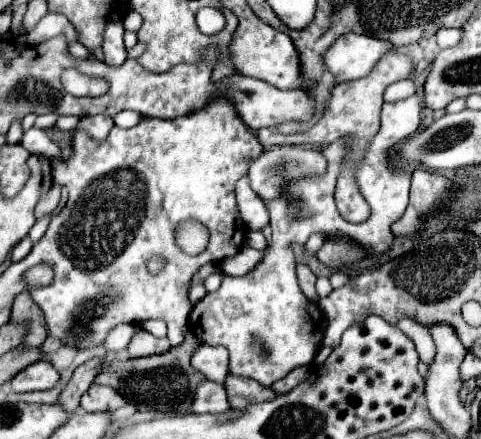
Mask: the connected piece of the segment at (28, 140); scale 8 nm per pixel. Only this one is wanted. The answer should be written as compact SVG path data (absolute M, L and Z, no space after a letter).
M28 129L20 141L20 145L24 145L30 153L42 153L42 155L50 155L52 163L57 163L62 161L61 150L52 143L48 141L48 135L42 131L42 129Z

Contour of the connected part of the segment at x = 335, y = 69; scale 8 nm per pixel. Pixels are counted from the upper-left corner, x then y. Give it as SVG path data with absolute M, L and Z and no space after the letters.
M348 33L340 35L340 39L336 39L336 43L332 43L332 47L324 53L324 65L334 75L336 83L354 81L368 75L388 49L392 49L388 41Z

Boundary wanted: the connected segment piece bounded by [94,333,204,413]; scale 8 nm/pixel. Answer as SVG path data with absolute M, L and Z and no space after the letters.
M188 333L180 347L172 347L164 355L152 355L152 357L128 359L128 361L118 361L118 359L104 361L104 367L100 375L94 379L94 383L112 387L114 391L124 395L128 403L134 403L138 411L146 411L148 407L152 407L154 411L162 411L162 413L168 411L188 413L196 387L204 381L204 375L200 375L200 371L196 371L190 365L190 353L194 351L196 345L198 341L194 339L192 333Z

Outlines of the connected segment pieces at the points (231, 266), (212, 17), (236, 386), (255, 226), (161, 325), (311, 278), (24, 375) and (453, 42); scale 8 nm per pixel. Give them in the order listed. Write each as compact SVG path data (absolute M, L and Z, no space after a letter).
M242 247L234 257L224 259L220 263L220 269L224 271L224 275L230 275L230 277L248 275L248 271L252 271L256 267L256 263L260 263L262 257L264 257L262 251L252 249L252 247Z
M203 7L199 9L196 19L198 19L198 28L204 35L214 35L222 31L225 26L225 18L218 9Z
M228 375L226 383L224 383L226 391L228 391L228 401L232 409L242 411L244 407L258 403L258 401L272 401L276 397L276 393L272 389L266 389L264 385L246 379L246 377L236 377L236 375Z
M242 177L236 183L236 199L238 199L238 211L242 221L248 225L250 231L260 231L268 225L268 211L264 201L252 191L248 177Z
M150 319L150 321L142 321L140 323L142 329L146 329L148 333L154 333L156 337L166 337L166 323L160 319Z
M297 264L296 273L299 286L304 295L309 300L317 302L319 300L319 297L315 288L316 276L314 276L313 272L305 264Z
M36 361L28 365L24 371L20 371L12 381L10 389L14 393L22 391L40 391L40 389L52 389L58 383L60 375L48 361Z
M440 29L440 31L436 33L440 49L450 49L450 47L456 47L456 45L460 43L462 35L464 35L464 31L462 31L462 29Z

